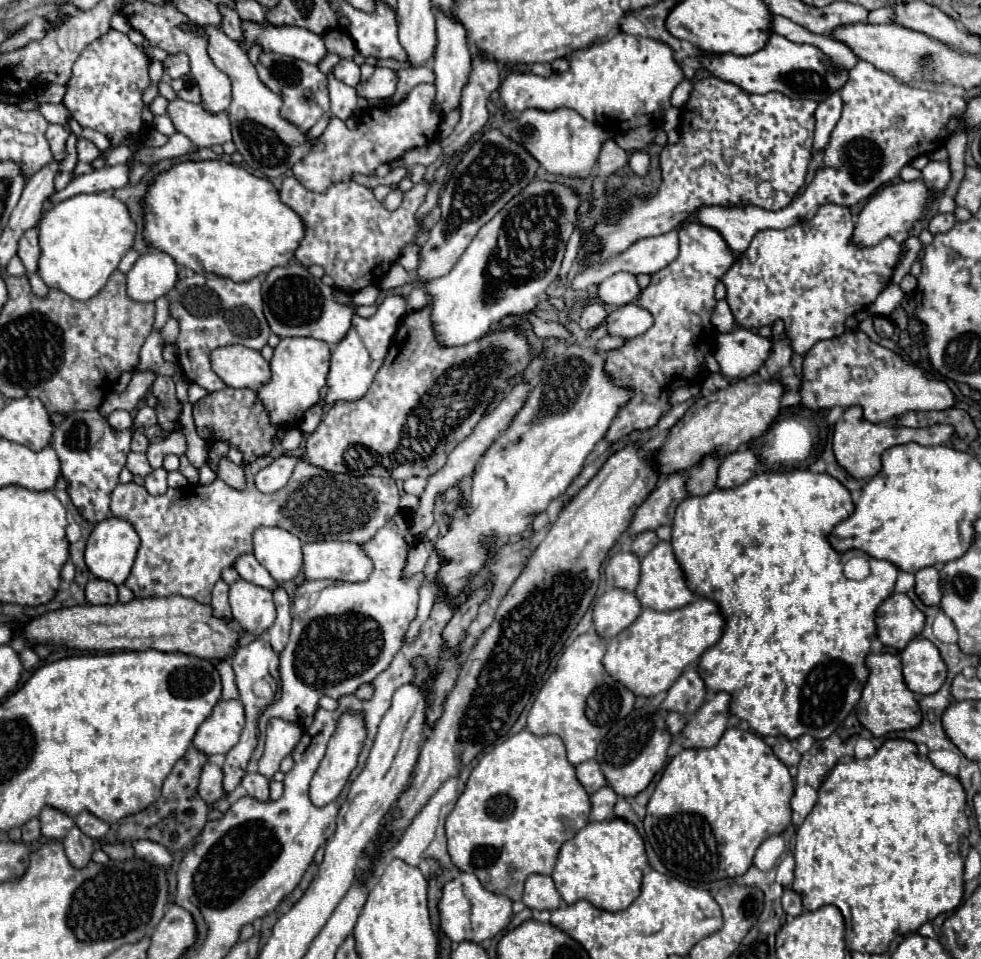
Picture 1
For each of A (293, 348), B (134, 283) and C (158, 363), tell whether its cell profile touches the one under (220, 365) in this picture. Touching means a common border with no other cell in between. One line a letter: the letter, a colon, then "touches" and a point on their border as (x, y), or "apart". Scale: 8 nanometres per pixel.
A: touches (270, 376)
B: apart
C: apart

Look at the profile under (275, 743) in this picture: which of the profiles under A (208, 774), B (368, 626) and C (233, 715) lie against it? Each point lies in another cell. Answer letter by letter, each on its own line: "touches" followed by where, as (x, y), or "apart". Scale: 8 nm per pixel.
A: apart
B: touches (266, 730)
C: apart

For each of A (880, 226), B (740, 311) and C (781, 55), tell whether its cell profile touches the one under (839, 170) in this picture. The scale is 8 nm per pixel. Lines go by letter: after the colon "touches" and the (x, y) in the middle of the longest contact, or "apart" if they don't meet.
A: touches (882, 187)
B: touches (792, 224)
C: touches (846, 82)

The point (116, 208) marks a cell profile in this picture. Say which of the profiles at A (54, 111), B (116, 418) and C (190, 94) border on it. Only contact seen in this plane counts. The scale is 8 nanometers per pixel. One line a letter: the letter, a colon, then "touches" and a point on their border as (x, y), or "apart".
A: apart
B: apart
C: apart

